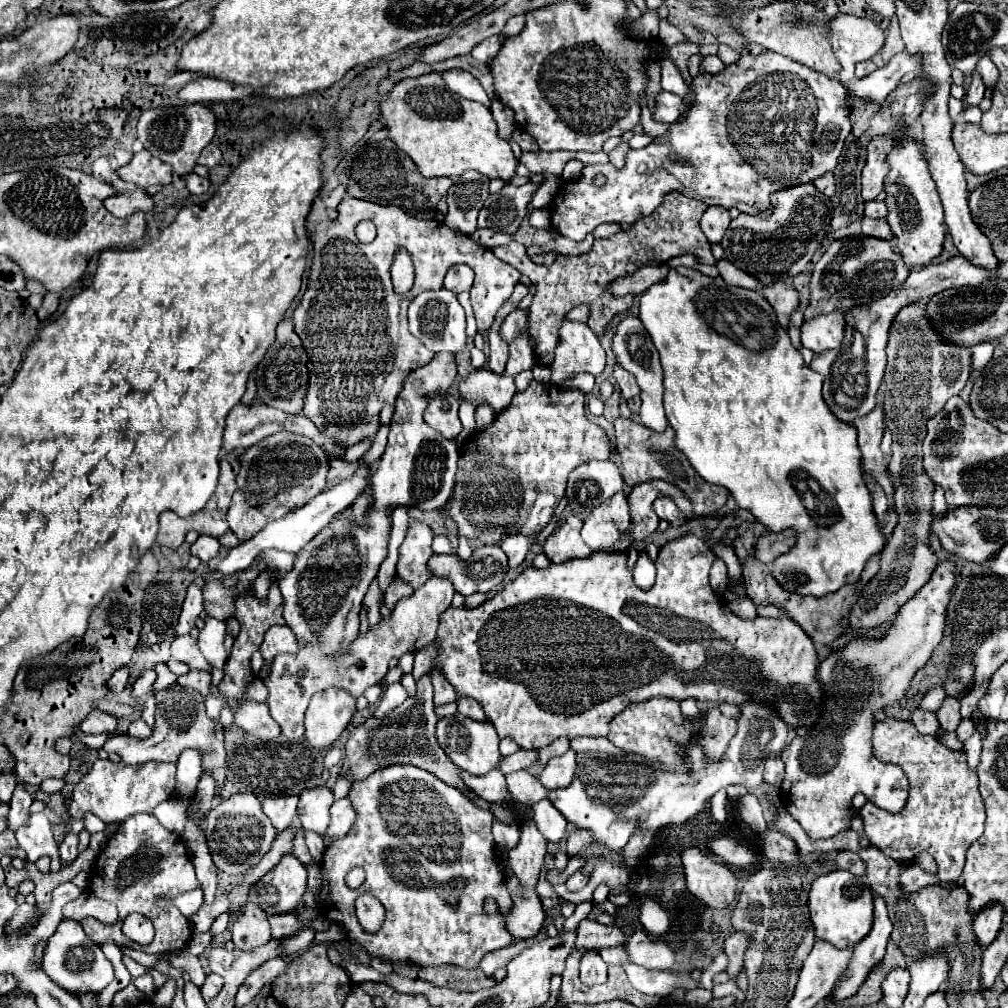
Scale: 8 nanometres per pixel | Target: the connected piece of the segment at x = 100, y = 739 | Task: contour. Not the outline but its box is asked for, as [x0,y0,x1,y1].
[74,729,109,748]

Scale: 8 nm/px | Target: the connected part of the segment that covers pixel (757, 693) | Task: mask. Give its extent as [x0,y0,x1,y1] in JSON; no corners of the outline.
[433,533,821,749]

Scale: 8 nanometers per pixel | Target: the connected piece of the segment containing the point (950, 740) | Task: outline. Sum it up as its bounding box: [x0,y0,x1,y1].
[937,731,963,751]

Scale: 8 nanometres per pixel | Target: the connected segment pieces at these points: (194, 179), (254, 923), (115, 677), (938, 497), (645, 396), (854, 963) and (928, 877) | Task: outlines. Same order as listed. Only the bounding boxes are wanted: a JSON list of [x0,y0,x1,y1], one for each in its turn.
[[187,173,209,195],[231,903,271,951],[107,667,129,693],[933,485,947,515],[613,315,669,431],[835,895,891,999],[901,861,939,891]]

